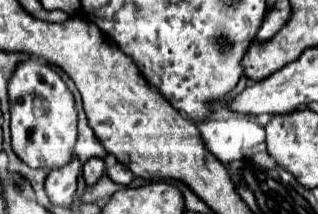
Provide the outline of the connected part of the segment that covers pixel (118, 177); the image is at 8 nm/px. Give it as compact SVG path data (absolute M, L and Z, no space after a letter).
M117 163L115 167L111 167L111 169L107 171L107 175L109 175L115 183L119 183L119 185L129 185L129 183L135 179L135 175L133 175L125 165L121 165L121 163Z

